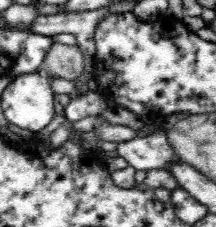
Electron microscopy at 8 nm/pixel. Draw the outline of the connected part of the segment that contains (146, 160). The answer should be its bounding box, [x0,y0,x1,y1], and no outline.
[117,132,181,170]

